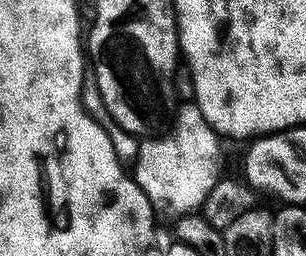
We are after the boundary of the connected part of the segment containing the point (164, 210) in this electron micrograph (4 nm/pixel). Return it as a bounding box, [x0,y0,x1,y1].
[132,101,220,218]

